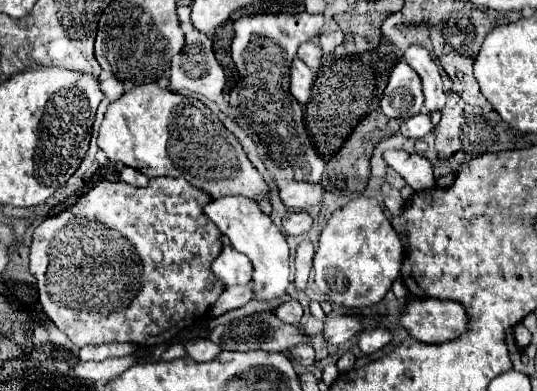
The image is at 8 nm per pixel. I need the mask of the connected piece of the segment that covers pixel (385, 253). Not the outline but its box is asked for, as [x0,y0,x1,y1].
[314,196,404,308]

